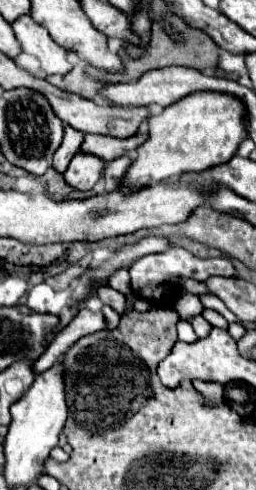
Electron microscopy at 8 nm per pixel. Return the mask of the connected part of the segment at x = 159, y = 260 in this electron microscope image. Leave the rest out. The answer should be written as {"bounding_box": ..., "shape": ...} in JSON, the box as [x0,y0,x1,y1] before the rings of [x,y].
{"bounding_box":[129,248,237,304],"shape":[[[169,248],[167,252],[159,252],[159,254],[147,254],[143,258],[139,258],[131,268],[129,268],[129,274],[131,274],[131,288],[137,296],[157,304],[165,304],[173,292],[175,292],[175,286],[171,284],[173,278],[177,276],[187,276],[187,278],[195,278],[195,280],[201,280],[205,282],[209,276],[217,274],[217,276],[237,276],[235,274],[235,268],[229,260],[225,258],[209,258],[209,260],[201,260],[197,256],[193,256],[191,252],[183,250],[183,248]]]}

